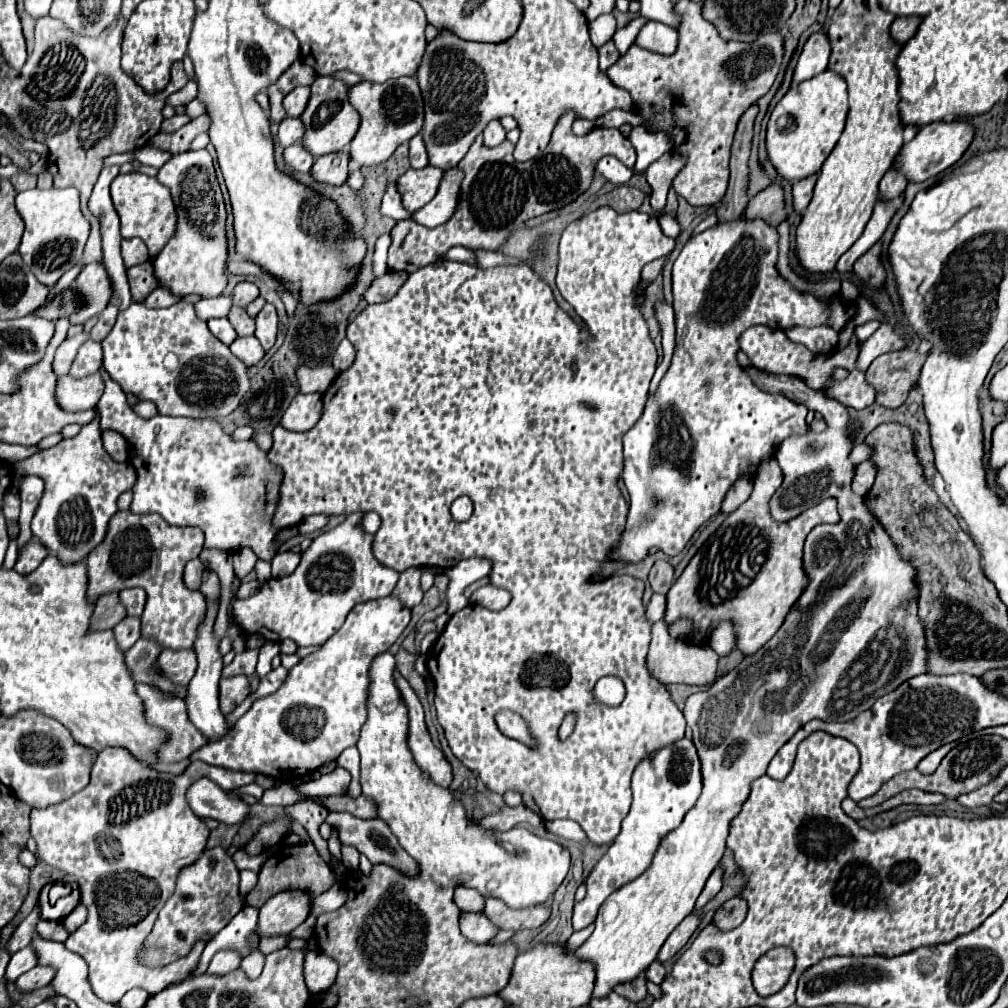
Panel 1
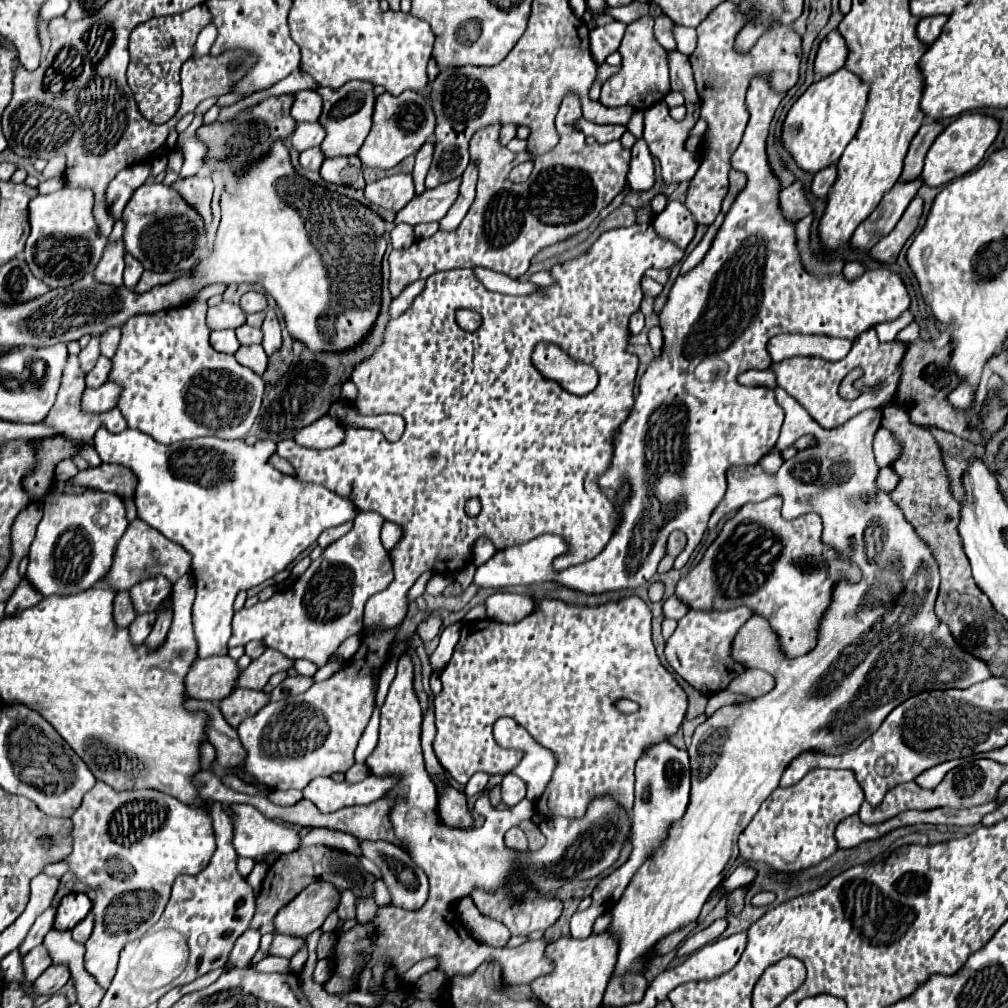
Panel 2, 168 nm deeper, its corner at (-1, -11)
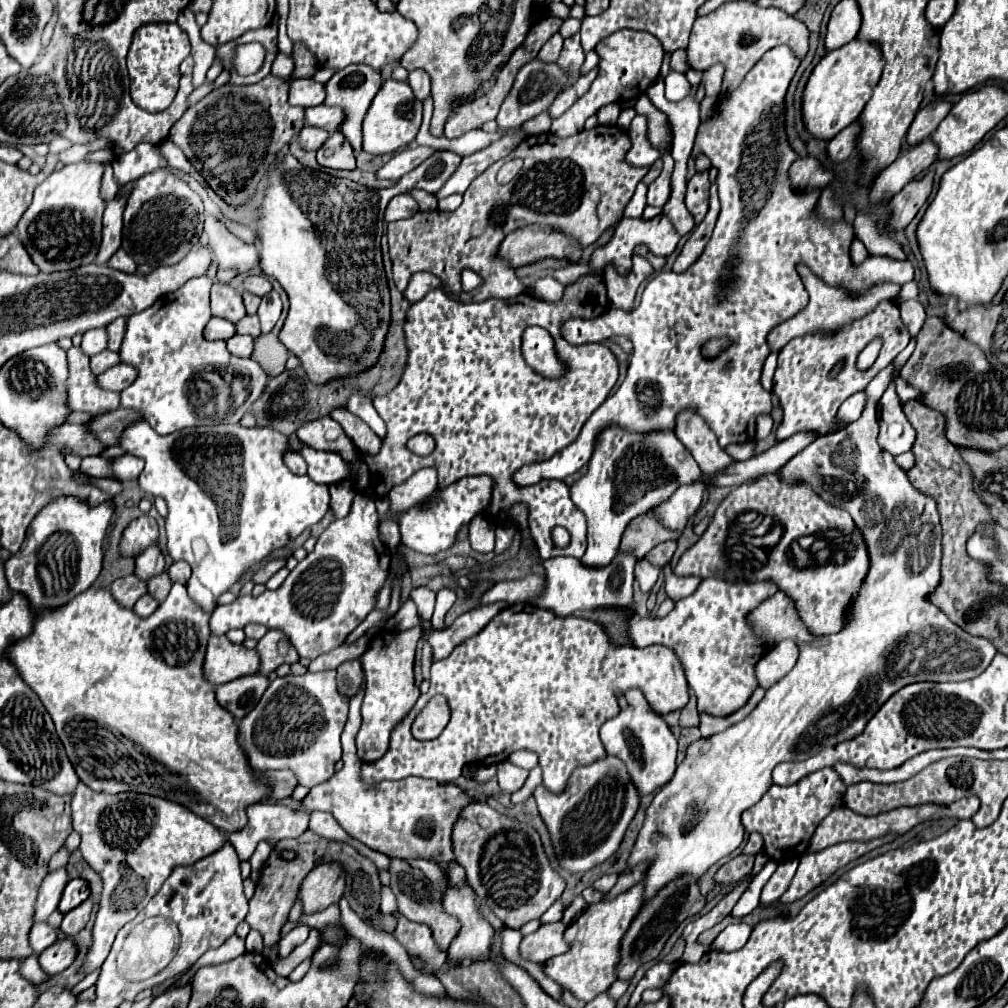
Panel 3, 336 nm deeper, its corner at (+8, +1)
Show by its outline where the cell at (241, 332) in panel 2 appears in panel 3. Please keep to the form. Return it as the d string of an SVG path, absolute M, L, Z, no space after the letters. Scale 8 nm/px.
M252 315L252 317L244 317L236 323L236 333L246 333L246 335L252 335L252 337L258 337L260 335L260 323L258 323L258 317Z

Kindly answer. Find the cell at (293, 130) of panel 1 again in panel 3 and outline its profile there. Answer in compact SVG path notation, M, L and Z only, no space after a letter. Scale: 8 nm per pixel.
M318 105L318 107L310 107L304 111L304 119L308 127L320 127L326 131L336 131L338 125L342 123L344 115L338 107L326 107L326 105Z

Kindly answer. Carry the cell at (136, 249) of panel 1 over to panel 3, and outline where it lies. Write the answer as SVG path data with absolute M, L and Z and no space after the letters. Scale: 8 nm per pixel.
M118 249L118 251L112 255L112 259L108 261L108 267L118 269L118 271L124 271L124 273L134 273L136 263L134 263L134 259L132 259L124 249Z

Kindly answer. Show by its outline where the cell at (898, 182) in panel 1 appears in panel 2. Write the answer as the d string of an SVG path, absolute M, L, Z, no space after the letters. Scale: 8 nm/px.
M931 123L931 125L923 125L919 129L919 133L913 137L911 141L911 147L907 151L907 157L905 157L905 167L903 167L903 173L901 173L901 181L913 181L915 177L921 175L923 171L923 161L925 161L925 155L929 151L929 147L933 145L933 141L937 139L937 135L943 131L943 123Z

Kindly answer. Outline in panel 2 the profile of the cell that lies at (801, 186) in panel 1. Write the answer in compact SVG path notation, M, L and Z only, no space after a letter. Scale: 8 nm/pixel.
M829 165L829 167L821 169L821 171L815 175L813 185L811 185L813 195L815 195L815 197L825 197L825 195L831 191L831 187L833 187L835 181L837 181L837 165Z

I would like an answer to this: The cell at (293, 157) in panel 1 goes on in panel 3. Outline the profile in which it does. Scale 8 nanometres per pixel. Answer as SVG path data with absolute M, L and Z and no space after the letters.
M302 127L298 141L304 151L316 151L322 147L322 143L328 139L328 135L330 135L328 131L318 129L318 127Z

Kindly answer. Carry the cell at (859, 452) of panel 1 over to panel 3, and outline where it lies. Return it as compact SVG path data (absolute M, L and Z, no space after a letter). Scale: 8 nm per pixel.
M914 341L894 359L894 375L878 403L878 423L880 423L878 445L884 451L888 451L890 455L900 455L900 453L910 451L914 437L916 437L916 431L910 425L910 421L906 419L898 393L896 393L896 379L898 379L900 367L908 361L912 351L914 351Z

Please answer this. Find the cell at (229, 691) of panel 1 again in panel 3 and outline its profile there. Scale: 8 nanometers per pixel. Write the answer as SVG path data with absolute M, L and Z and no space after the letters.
M246 675L216 687L216 699L224 709L228 709L234 715L234 719L242 719L260 701L266 687L268 687L266 677Z

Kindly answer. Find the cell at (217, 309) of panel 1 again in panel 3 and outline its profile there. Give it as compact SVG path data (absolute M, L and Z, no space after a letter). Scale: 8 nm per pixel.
M214 283L212 293L210 293L210 301L212 301L212 315L214 317L222 317L222 319L236 323L246 315L240 293L236 289L232 289L230 285Z

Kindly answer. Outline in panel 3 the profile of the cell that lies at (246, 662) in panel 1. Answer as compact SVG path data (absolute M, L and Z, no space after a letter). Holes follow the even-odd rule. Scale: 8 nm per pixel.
M268 631L258 641L256 653L260 657L258 675L268 675L268 673L272 673L282 663L296 663L298 661L296 649L290 645L290 641L286 639L286 635L282 631ZM282 645L286 645L286 651L280 651L278 649Z

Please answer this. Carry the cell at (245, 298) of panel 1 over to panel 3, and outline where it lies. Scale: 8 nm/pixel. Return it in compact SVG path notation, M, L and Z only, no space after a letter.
M250 275L250 277L244 279L242 289L248 291L248 293L252 293L252 295L264 297L266 293L272 291L272 285L270 285L270 281L268 281L264 275Z

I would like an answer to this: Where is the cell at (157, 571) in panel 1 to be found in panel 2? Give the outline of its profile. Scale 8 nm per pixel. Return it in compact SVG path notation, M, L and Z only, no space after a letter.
M135 519L133 523L129 523L125 535L121 537L117 551L115 551L113 567L109 569L109 575L105 575L103 583L113 591L129 591L133 585L145 581L147 577L153 577L157 573L169 577L169 581L175 583L187 571L189 571L189 555L185 555L185 551L181 551L181 545L165 539L157 529L149 527L145 521Z

